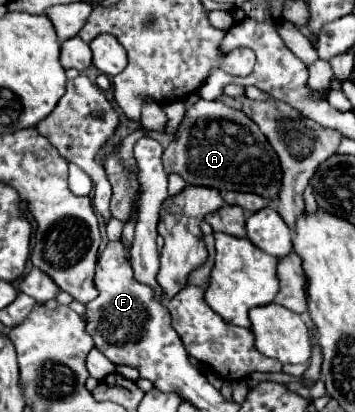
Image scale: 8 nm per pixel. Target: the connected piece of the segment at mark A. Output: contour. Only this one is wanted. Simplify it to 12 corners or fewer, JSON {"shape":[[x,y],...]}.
{"shape":[[199,99],[163,153],[187,185],[277,201],[279,159],[239,109]]}

